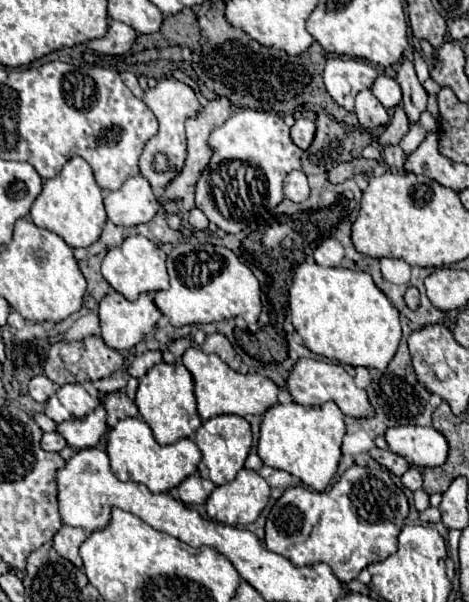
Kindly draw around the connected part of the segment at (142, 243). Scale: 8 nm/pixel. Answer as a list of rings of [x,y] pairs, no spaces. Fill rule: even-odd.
[[[139,234],[125,238],[121,246],[111,248],[107,252],[107,256],[101,264],[101,274],[127,300],[137,300],[141,292],[157,292],[157,290],[165,290],[169,286],[165,258],[161,256],[159,246]]]

